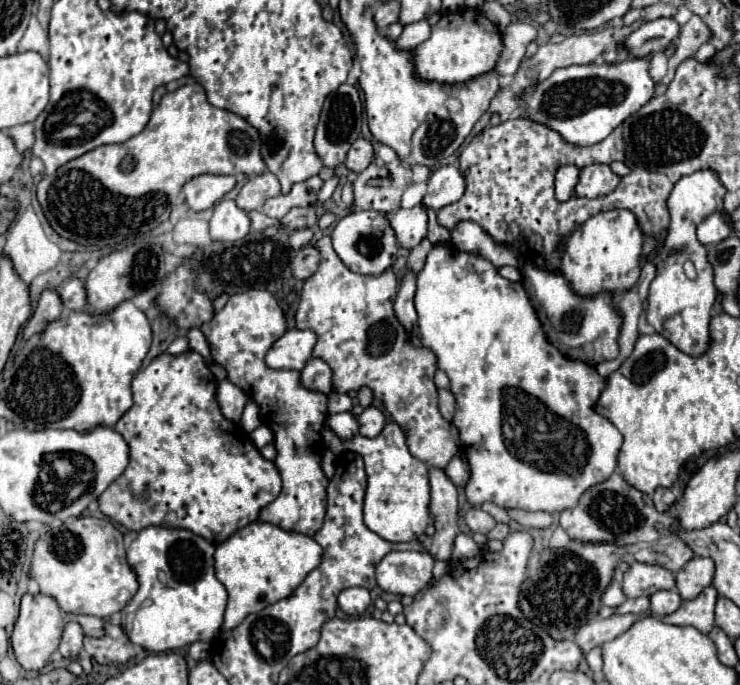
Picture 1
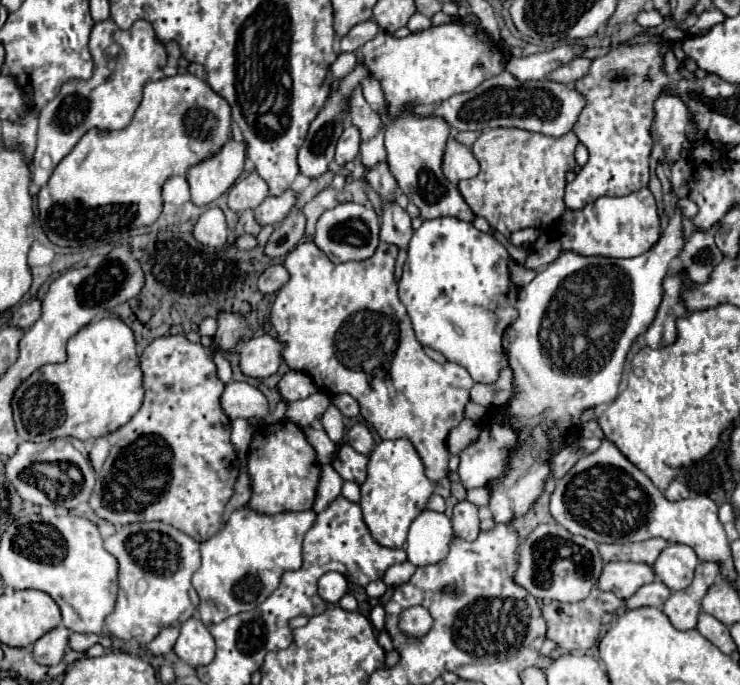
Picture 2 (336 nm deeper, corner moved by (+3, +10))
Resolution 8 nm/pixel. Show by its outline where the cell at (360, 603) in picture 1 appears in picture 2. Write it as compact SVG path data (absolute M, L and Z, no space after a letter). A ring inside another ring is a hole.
M326 572L318 580L318 594L322 600L336 604L348 592L348 582L340 572Z

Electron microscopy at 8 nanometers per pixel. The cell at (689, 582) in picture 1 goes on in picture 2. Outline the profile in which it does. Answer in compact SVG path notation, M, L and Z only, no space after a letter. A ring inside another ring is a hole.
M668 544L652 568L670 590L684 590L692 582L696 566L698 556L692 548L686 544Z

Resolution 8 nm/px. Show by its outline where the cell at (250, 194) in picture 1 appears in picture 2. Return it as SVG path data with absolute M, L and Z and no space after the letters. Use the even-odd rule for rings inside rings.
M256 172L248 174L246 178L238 180L228 194L228 206L234 212L254 210L264 198L268 196L268 184L264 178L260 178Z

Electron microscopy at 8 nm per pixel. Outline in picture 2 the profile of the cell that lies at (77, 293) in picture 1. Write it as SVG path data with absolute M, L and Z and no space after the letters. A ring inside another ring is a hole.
M32 298L30 302L22 304L22 306L14 312L10 324L20 326L20 328L30 328L30 326L40 318L40 314L42 314L42 300L40 300L40 298Z

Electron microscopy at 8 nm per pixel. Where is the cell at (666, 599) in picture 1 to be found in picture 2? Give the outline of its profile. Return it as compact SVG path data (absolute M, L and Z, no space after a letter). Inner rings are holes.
M654 580L654 582L638 588L638 592L626 600L626 606L628 608L640 608L640 606L662 608L664 600L668 600L668 596L670 596L670 588L664 582Z

